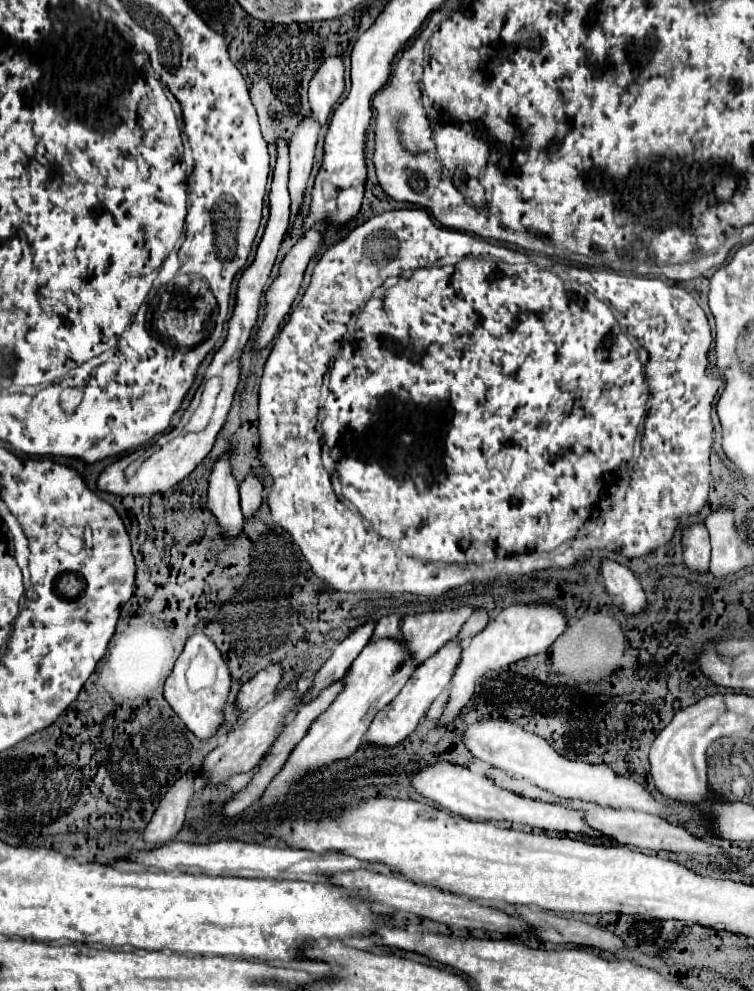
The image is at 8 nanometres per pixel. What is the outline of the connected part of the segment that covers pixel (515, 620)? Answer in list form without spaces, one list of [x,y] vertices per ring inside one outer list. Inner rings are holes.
[[[512,605],[504,609],[492,623],[486,625],[484,631],[476,635],[474,641],[468,643],[468,647],[462,649],[462,657],[452,677],[450,695],[444,705],[444,713],[438,719],[438,727],[448,729],[454,723],[454,719],[460,717],[462,709],[472,701],[476,691],[476,681],[480,677],[484,677],[488,671],[498,671],[520,659],[544,653],[564,629],[566,629],[566,619],[552,605]]]

